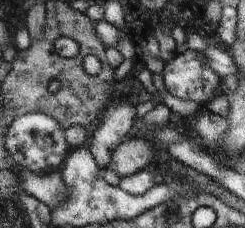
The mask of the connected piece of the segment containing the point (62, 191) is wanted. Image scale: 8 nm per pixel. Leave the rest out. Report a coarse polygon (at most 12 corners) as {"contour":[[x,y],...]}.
{"contour":[[60,170],[19,171],[22,190],[54,209],[70,192]]}

